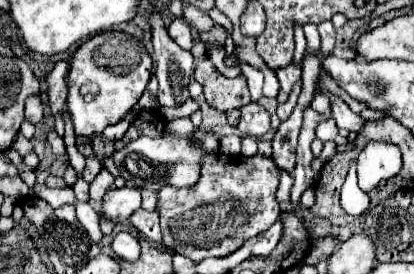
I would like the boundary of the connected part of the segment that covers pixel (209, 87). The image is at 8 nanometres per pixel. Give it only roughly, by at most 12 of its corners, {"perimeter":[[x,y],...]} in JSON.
{"perimeter":[[210,59],[196,63],[208,105],[240,109],[250,101],[246,77],[218,73]]}

